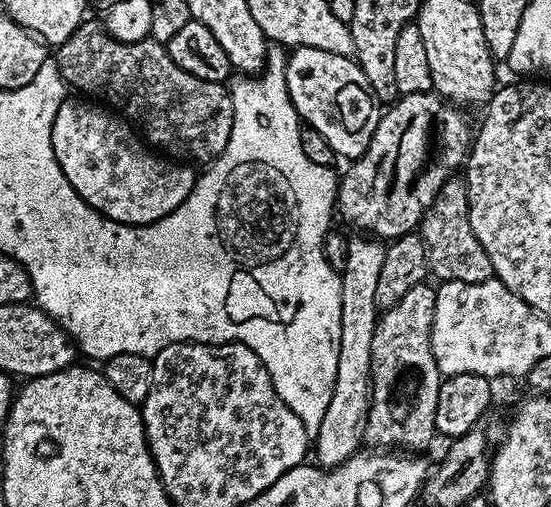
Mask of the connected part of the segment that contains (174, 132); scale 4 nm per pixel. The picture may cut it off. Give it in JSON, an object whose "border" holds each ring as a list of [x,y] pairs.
{"border":[[[82,21],[81,27],[62,46],[56,47],[55,61],[66,87],[73,89],[74,86],[82,90],[77,91],[82,95],[108,104],[126,122],[143,131],[144,141],[154,151],[164,152],[170,159],[184,160],[189,164],[209,164],[218,158],[227,148],[227,140],[231,140],[233,96],[230,87],[225,82],[199,80],[199,76],[183,72],[160,42],[120,42],[118,38],[111,37],[100,21],[89,21]]]}

